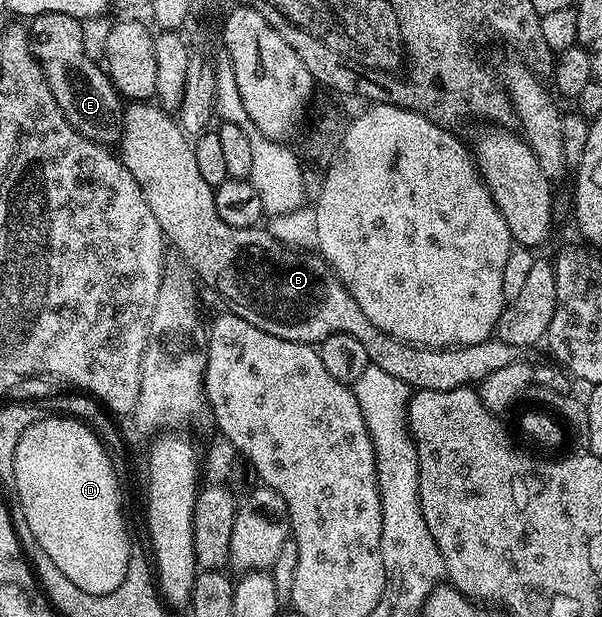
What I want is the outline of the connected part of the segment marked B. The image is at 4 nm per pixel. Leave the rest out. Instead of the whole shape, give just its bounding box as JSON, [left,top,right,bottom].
[119,103,521,391]

